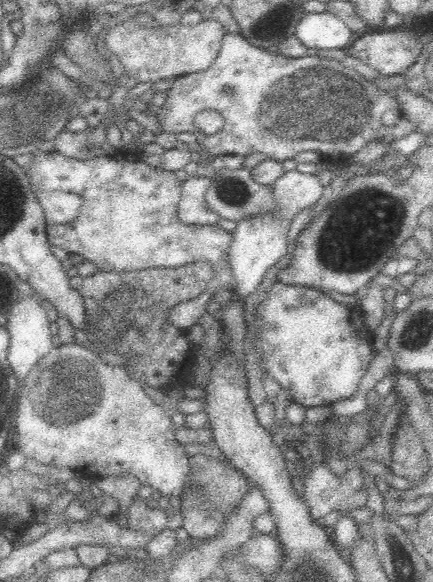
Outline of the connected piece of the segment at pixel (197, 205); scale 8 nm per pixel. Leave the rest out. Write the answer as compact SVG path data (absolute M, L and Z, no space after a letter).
M194 174L182 183L178 216L183 224L217 225L223 223L220 217L209 209L205 199L211 182L212 175L205 177Z

